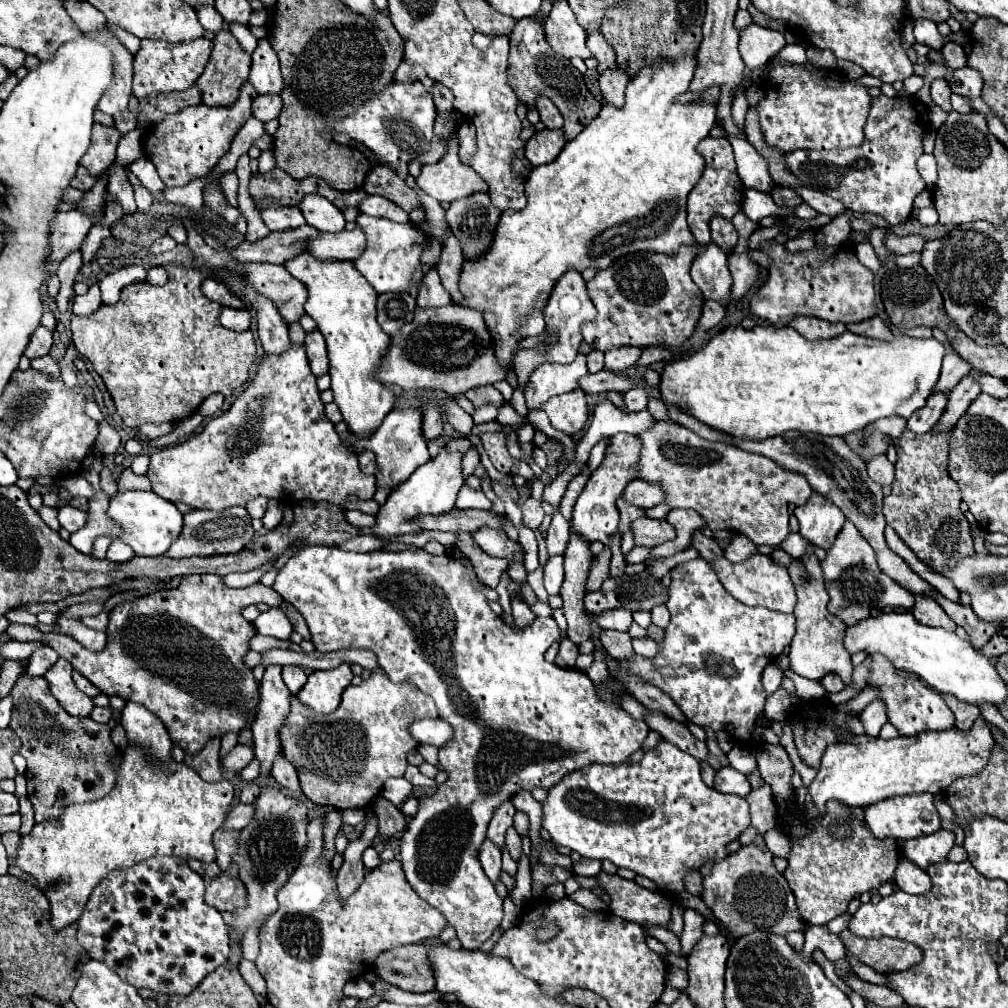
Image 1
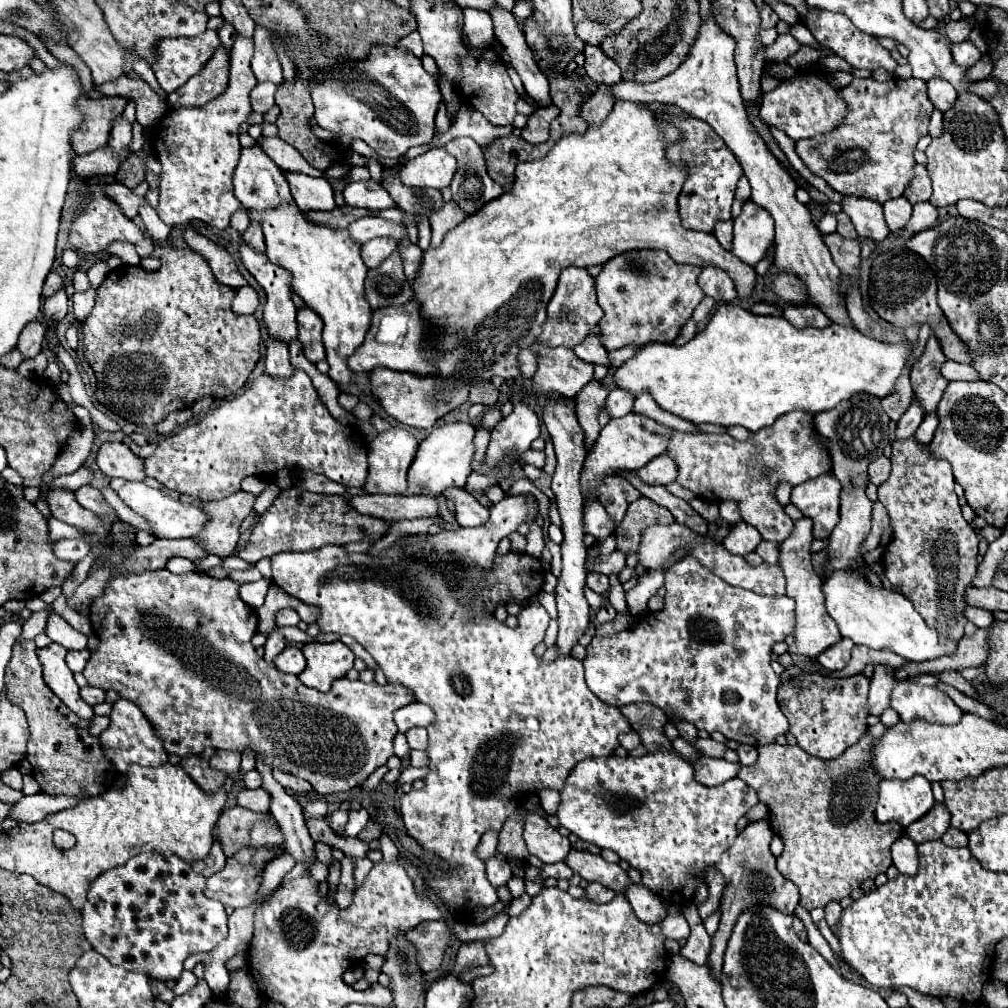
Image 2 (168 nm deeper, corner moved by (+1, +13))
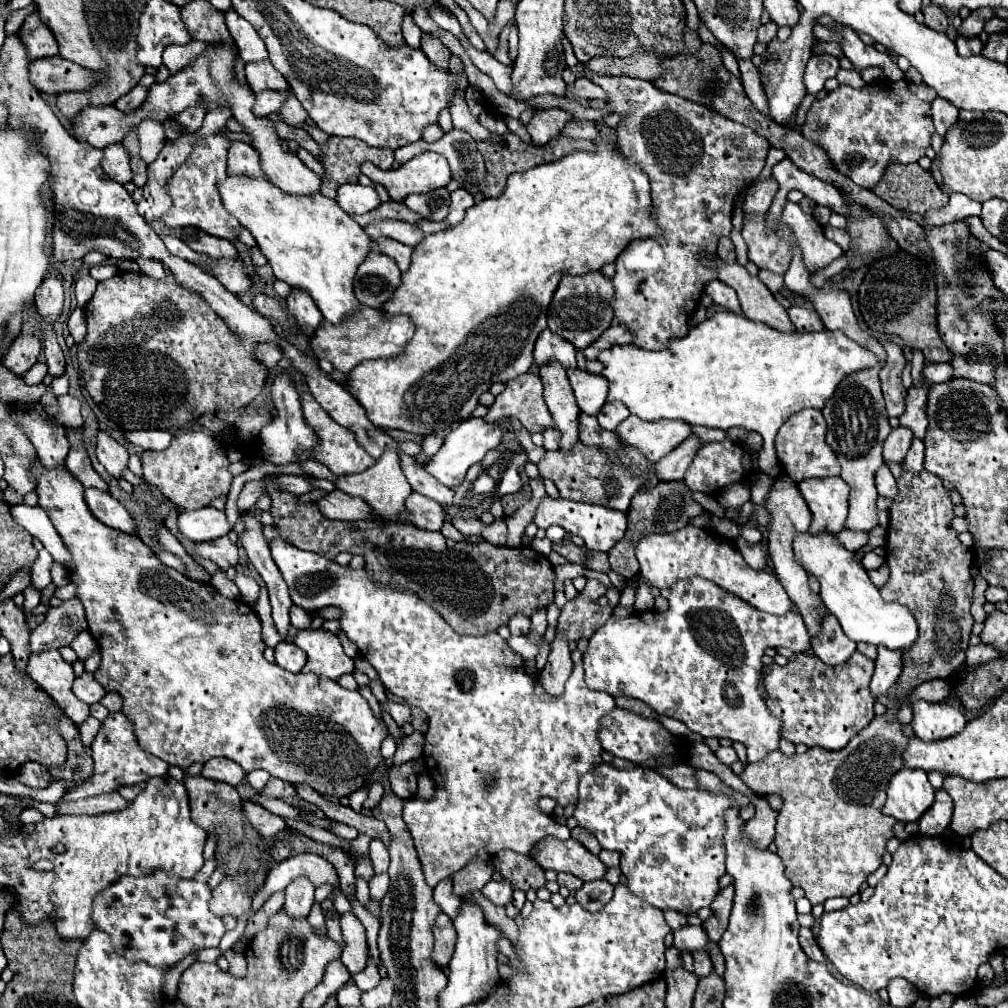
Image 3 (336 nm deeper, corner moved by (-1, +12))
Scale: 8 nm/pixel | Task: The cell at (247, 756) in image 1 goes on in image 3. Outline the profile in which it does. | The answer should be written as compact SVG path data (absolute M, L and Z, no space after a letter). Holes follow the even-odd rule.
M211 758L209 762L205 762L205 766L201 770L201 776L209 778L209 780L217 780L217 782L225 782L225 784L237 786L245 778L245 772L233 760Z

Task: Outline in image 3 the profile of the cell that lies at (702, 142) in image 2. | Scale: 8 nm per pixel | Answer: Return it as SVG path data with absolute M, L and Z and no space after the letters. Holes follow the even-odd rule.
M585 72L585 76L609 94L609 102L605 104L603 112L623 116L623 122L619 122L619 126L615 128L615 144L621 150L623 158L639 166L651 180L653 218L661 226L663 234L649 240L633 240L625 248L625 252L621 252L615 262L617 272L613 276L613 308L619 322L627 326L635 336L633 344L647 350L659 350L667 346L669 340L683 338L687 334L687 320L693 316L705 284L717 278L717 270L699 262L699 256L713 256L719 238L731 234L735 202L739 194L761 174L769 152L769 142L755 130L723 118L721 114L701 104L693 104L691 100L685 100L681 96L657 90L647 80L633 80L625 76L601 78L597 74L589 76L589 72Z

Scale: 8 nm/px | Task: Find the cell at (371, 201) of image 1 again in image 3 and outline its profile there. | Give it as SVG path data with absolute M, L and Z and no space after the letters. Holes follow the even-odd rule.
M343 184L337 190L335 200L347 214L367 214L381 204L375 188L367 188L361 184Z

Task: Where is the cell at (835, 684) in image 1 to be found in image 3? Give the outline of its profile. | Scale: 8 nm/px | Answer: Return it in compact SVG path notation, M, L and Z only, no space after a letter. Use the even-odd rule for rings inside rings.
M833 614L823 616L819 634L811 638L811 650L829 666L845 664L849 656L855 652L855 646L857 644L845 636Z

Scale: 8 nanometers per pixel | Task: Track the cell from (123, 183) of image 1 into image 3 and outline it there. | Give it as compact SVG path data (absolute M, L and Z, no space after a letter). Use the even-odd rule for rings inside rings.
M137 84L123 98L119 98L115 104L119 106L117 110L121 110L121 112L133 112L133 108L137 108L145 98L147 98L147 88L143 88L141 84Z

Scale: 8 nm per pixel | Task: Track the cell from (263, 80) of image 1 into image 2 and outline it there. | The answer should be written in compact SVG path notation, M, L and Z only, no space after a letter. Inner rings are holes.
M257 25L253 39L255 39L255 55L251 59L251 69L257 81L271 81L279 85L283 81L283 73L277 53L271 47L271 33L263 25Z

